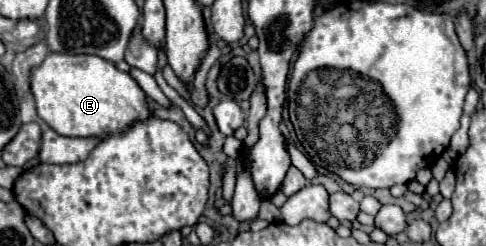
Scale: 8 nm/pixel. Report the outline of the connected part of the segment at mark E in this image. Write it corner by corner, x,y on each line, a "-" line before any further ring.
48,53
44,63
32,71
32,95
36,101
38,115
58,133
66,137
106,137
114,133
124,133
132,125
146,121
152,117
152,109
148,107
146,93
132,79
130,73
120,71
114,63
98,57
98,55
64,55
64,53

